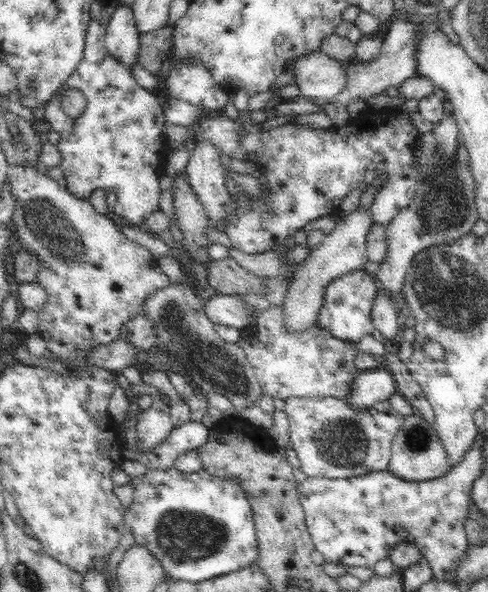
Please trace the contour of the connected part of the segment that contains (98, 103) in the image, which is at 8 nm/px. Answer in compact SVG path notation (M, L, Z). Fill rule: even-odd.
M91 19L87 31L83 59L43 106L44 120L59 132L57 148L68 191L88 199L97 188L113 190L117 196L114 213L140 226L151 212L159 210L162 159L169 152L165 111L155 94L139 86L131 69L110 56L104 42L106 31L99 20ZM68 88L81 90L86 98L85 110L75 118L66 118L61 108L61 95Z

